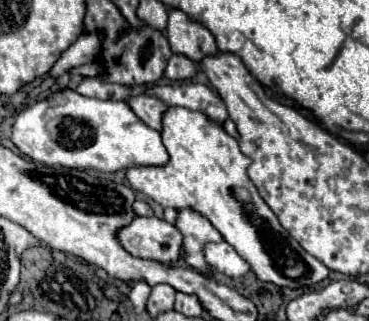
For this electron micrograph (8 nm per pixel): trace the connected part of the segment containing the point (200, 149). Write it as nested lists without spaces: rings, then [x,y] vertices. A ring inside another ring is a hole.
[[[167,107],[161,123],[161,141],[169,153],[169,161],[159,167],[129,167],[125,177],[131,189],[149,195],[163,207],[191,207],[205,215],[263,283],[295,289],[317,285],[329,275],[329,269],[283,229],[277,215],[263,201],[247,175],[249,157],[241,153],[237,139],[227,135],[219,123],[209,121],[203,113],[185,107]],[[299,263],[305,267],[303,275],[295,279],[287,277],[285,271]]]

